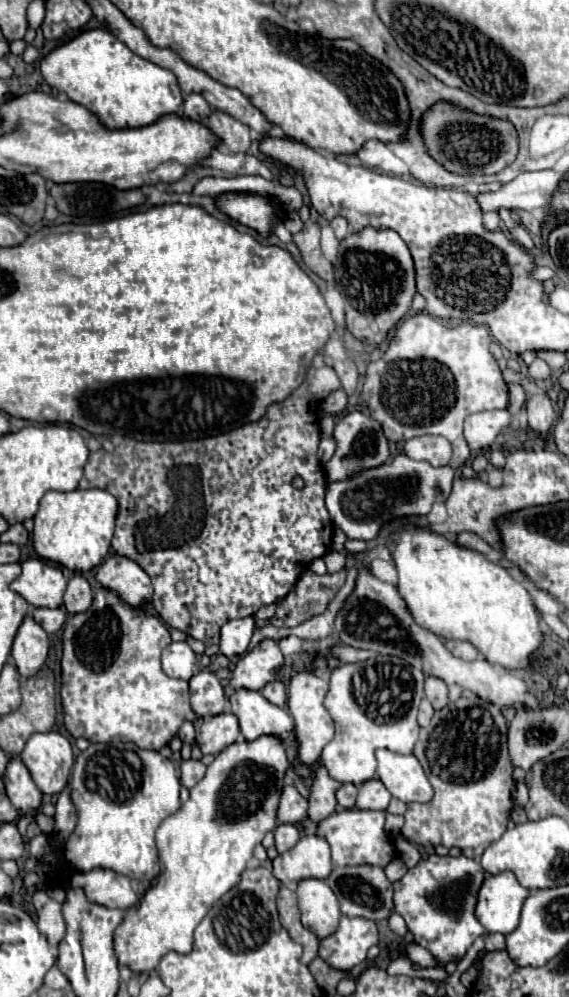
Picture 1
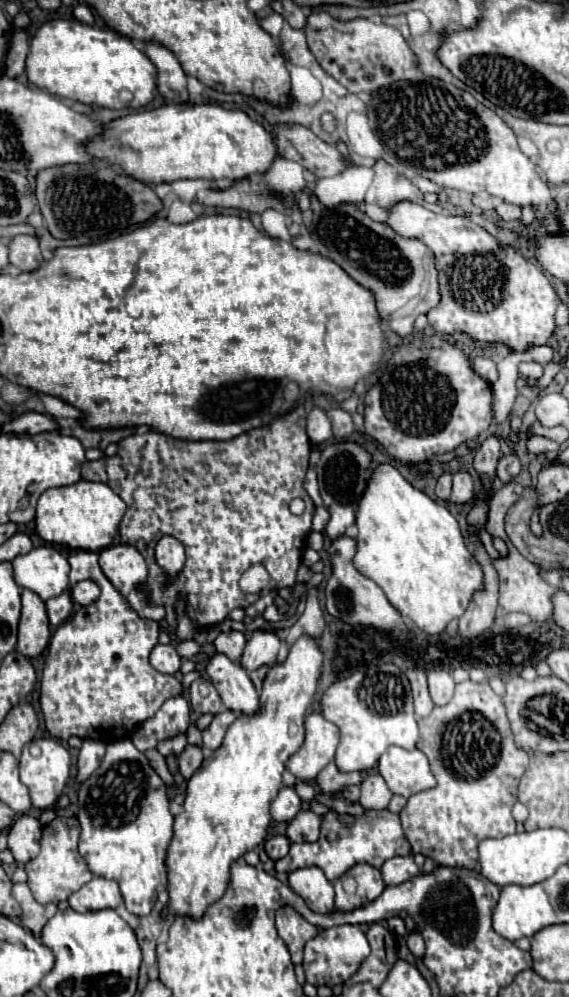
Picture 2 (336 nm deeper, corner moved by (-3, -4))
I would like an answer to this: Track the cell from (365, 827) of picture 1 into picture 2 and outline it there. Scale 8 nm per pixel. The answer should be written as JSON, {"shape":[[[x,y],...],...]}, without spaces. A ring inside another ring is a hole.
{"shape":[[[298,812],[286,828],[286,838],[290,842],[316,842],[320,834],[320,822],[322,818],[314,812]]]}

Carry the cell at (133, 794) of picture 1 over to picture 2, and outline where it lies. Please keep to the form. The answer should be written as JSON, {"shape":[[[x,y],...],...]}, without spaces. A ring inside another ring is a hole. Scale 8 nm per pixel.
{"shape":[[[130,738],[110,742],[98,770],[82,782],[78,820],[82,826],[78,852],[90,872],[118,882],[130,914],[150,914],[158,894],[166,888],[166,850],[174,818],[168,810],[166,784]]]}

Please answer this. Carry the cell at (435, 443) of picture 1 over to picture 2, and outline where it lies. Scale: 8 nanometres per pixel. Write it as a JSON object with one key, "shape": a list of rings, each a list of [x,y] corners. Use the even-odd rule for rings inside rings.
{"shape":[[[442,476],[438,478],[438,484],[436,484],[436,496],[440,500],[448,500],[450,498],[450,476]]]}

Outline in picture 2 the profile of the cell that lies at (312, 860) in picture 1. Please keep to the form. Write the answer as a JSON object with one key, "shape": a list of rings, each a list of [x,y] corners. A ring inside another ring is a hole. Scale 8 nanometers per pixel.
{"shape":[[[330,810],[322,816],[320,838],[312,844],[292,844],[290,852],[276,862],[276,872],[292,872],[306,866],[318,866],[324,870],[326,878],[334,882],[354,864],[370,864],[374,868],[380,868],[388,858],[394,858],[396,854],[412,854],[410,844],[400,826],[398,814],[392,814],[390,810],[366,810],[364,814],[354,818],[354,824],[344,824],[340,822],[340,816],[334,810]]]}

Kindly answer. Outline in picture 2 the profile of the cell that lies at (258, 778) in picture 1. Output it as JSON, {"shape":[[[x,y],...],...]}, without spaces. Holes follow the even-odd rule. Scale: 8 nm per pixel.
{"shape":[[[302,634],[292,644],[286,660],[270,666],[260,692],[258,712],[238,716],[226,730],[222,746],[206,756],[200,770],[188,780],[186,802],[182,812],[174,818],[174,838],[166,856],[170,904],[166,906],[164,914],[190,914],[192,918],[200,918],[204,910],[224,894],[230,878],[230,864],[266,840],[270,824],[270,802],[276,798],[282,786],[284,760],[298,752],[304,742],[304,716],[316,694],[322,658],[324,654],[318,640],[314,636]]]}

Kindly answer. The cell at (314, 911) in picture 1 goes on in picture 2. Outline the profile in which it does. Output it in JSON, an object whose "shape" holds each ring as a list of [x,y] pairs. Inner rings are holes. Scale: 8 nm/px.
{"shape":[[[298,868],[288,874],[288,884],[312,912],[328,914],[334,910],[334,888],[320,868]]]}

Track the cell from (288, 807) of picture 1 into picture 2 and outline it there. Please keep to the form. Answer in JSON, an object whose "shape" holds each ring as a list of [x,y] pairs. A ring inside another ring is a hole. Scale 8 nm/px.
{"shape":[[[282,788],[270,804],[270,816],[276,822],[290,822],[300,812],[300,796],[294,788]]]}

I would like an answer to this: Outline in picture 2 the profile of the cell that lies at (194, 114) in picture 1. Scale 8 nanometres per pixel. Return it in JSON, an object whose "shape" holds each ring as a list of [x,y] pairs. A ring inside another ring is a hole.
{"shape":[[[146,42],[144,52],[156,66],[156,86],[160,94],[172,102],[186,102],[186,74],[176,56],[158,42]]]}

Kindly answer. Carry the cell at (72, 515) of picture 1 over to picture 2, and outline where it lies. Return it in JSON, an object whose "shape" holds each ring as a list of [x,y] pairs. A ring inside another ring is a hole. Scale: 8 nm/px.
{"shape":[[[78,480],[70,486],[42,492],[36,506],[36,532],[52,544],[100,552],[112,544],[124,512],[126,504],[106,484]]]}

